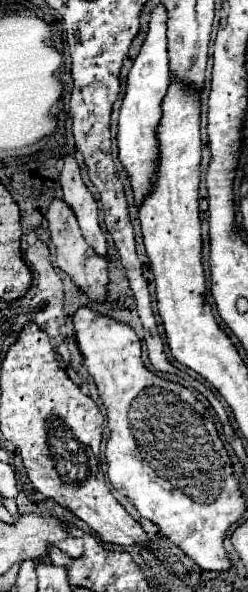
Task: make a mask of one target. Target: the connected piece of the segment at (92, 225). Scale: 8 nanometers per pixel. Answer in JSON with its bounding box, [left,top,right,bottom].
[60,156,106,256]

